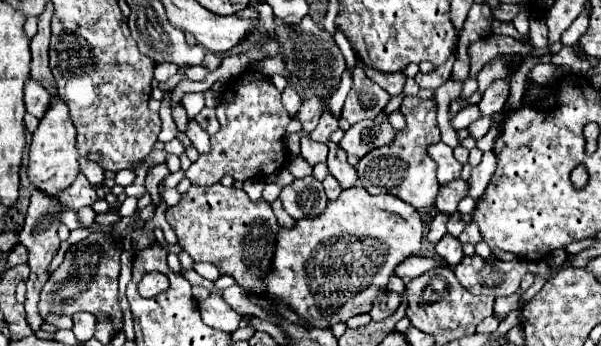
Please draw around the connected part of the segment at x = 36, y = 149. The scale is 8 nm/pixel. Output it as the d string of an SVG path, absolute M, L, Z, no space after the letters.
M52 99L50 111L46 111L38 129L32 135L28 153L28 179L30 183L50 197L58 197L66 187L70 187L80 173L78 151L76 151L76 129L68 119L68 109L60 99Z

